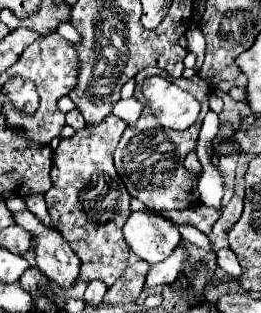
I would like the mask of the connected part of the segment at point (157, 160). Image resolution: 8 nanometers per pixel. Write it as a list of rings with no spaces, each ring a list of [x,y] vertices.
[[[194,76],[192,80],[186,80],[186,78],[170,78],[170,80],[176,86],[184,88],[186,92],[194,94],[194,98],[202,104],[200,116],[194,122],[194,126],[190,126],[184,132],[162,128],[156,122],[156,118],[152,118],[150,106],[146,104],[146,98],[136,96],[144,104],[144,114],[134,126],[128,126],[124,130],[120,144],[114,152],[116,170],[122,178],[122,182],[126,184],[130,196],[142,200],[148,208],[154,208],[154,210],[186,210],[190,204],[200,202],[200,192],[196,188],[198,186],[198,174],[188,174],[188,170],[184,170],[184,158],[186,158],[188,152],[192,152],[196,148],[198,132],[200,132],[202,120],[208,112],[208,98],[212,94],[212,88],[208,86],[208,82],[204,82],[198,76]]]

